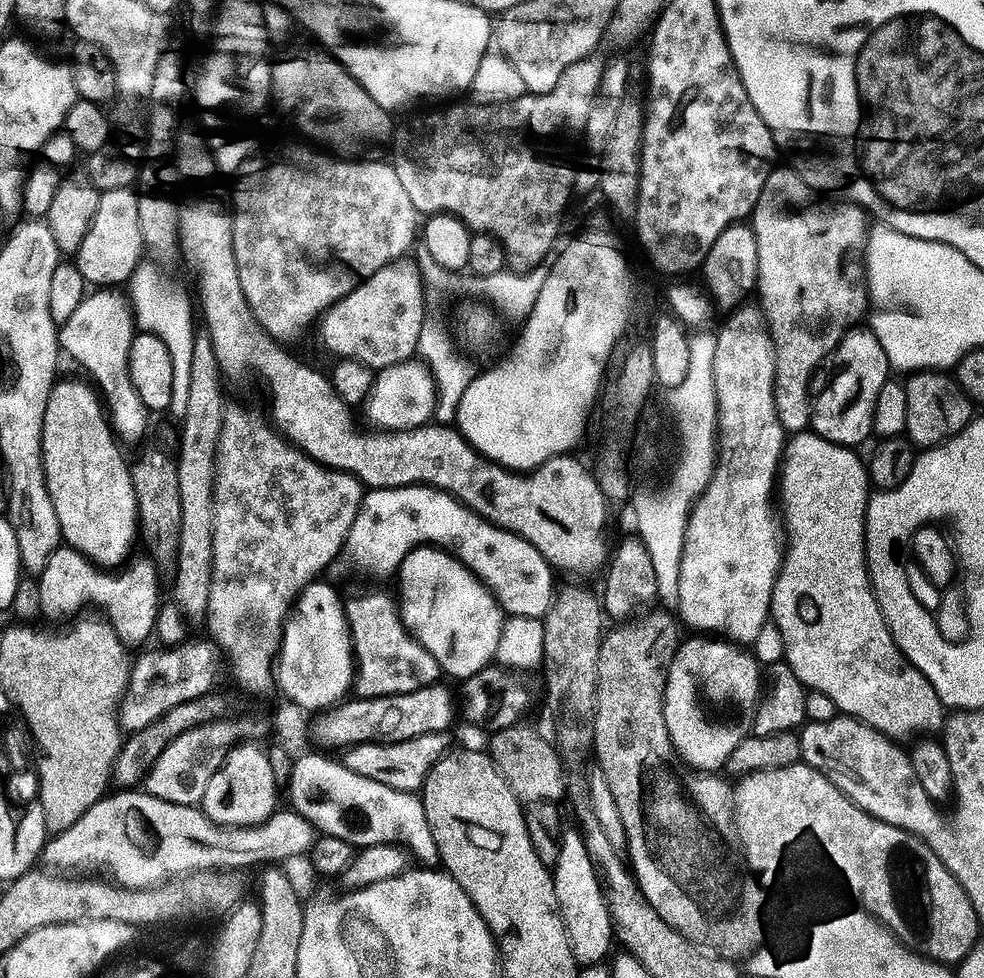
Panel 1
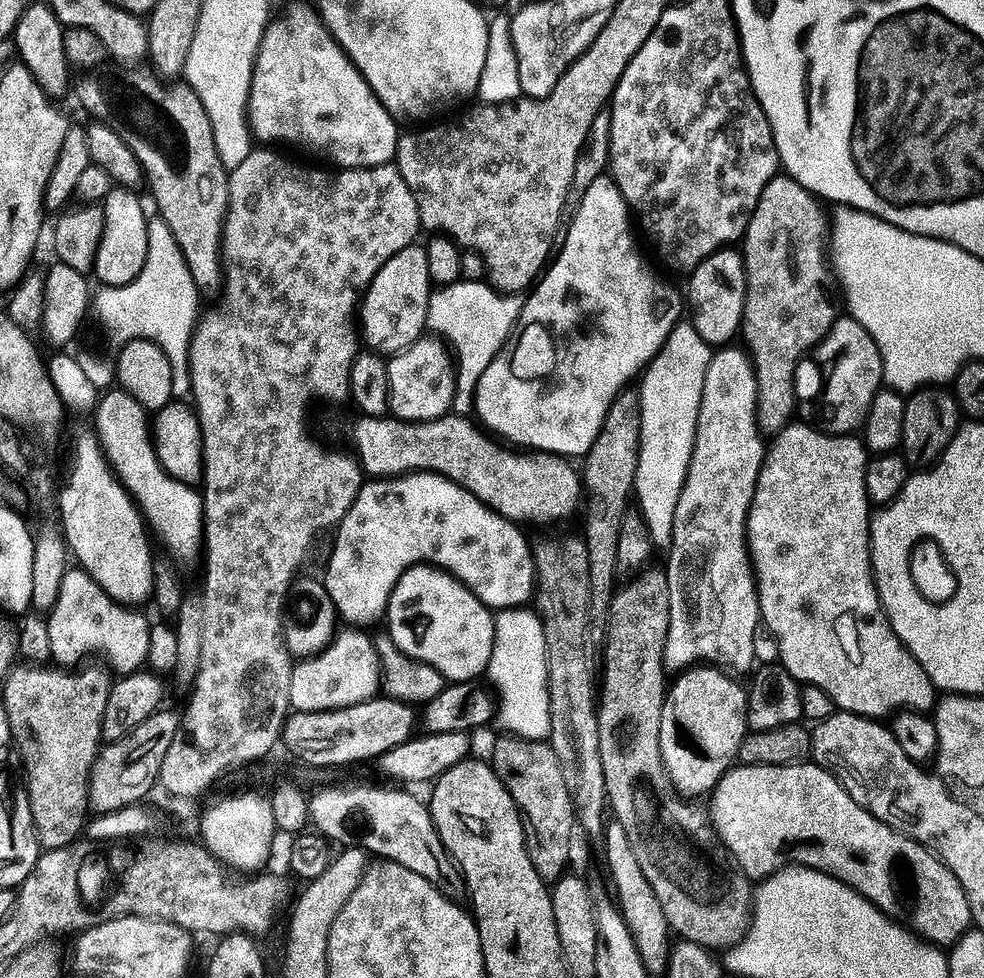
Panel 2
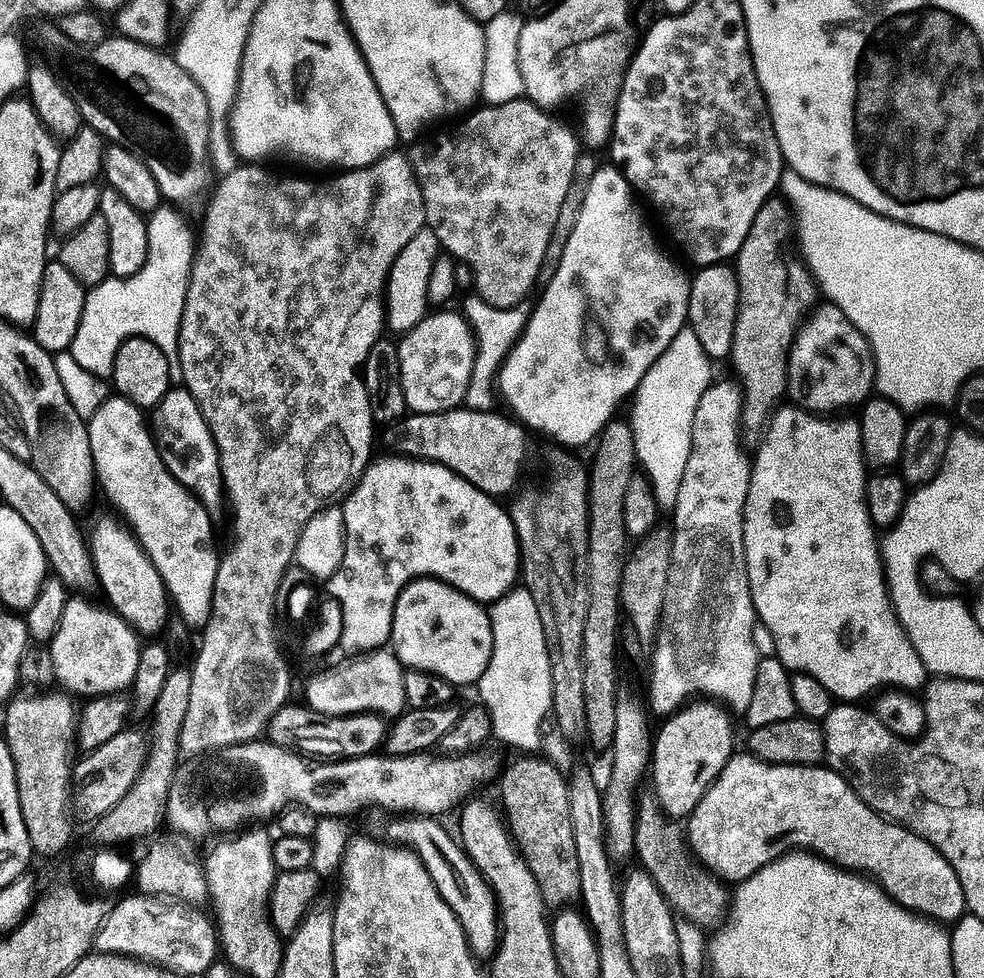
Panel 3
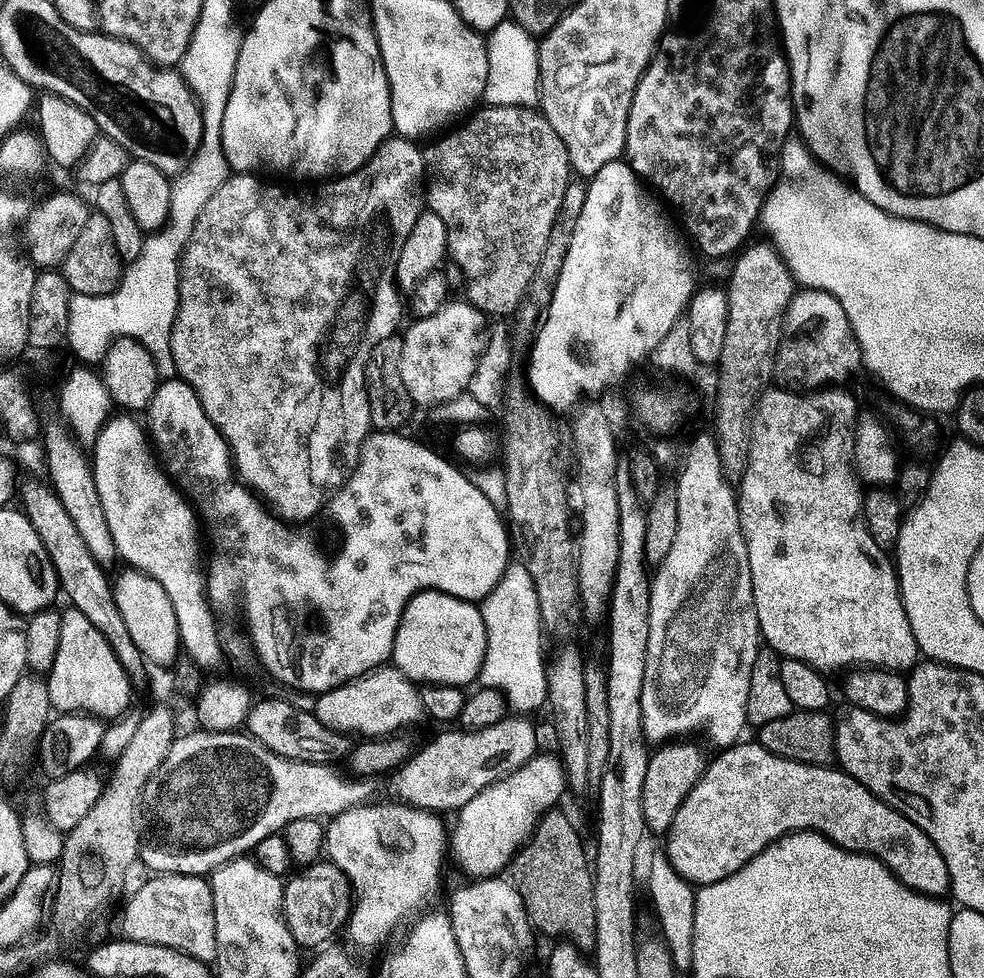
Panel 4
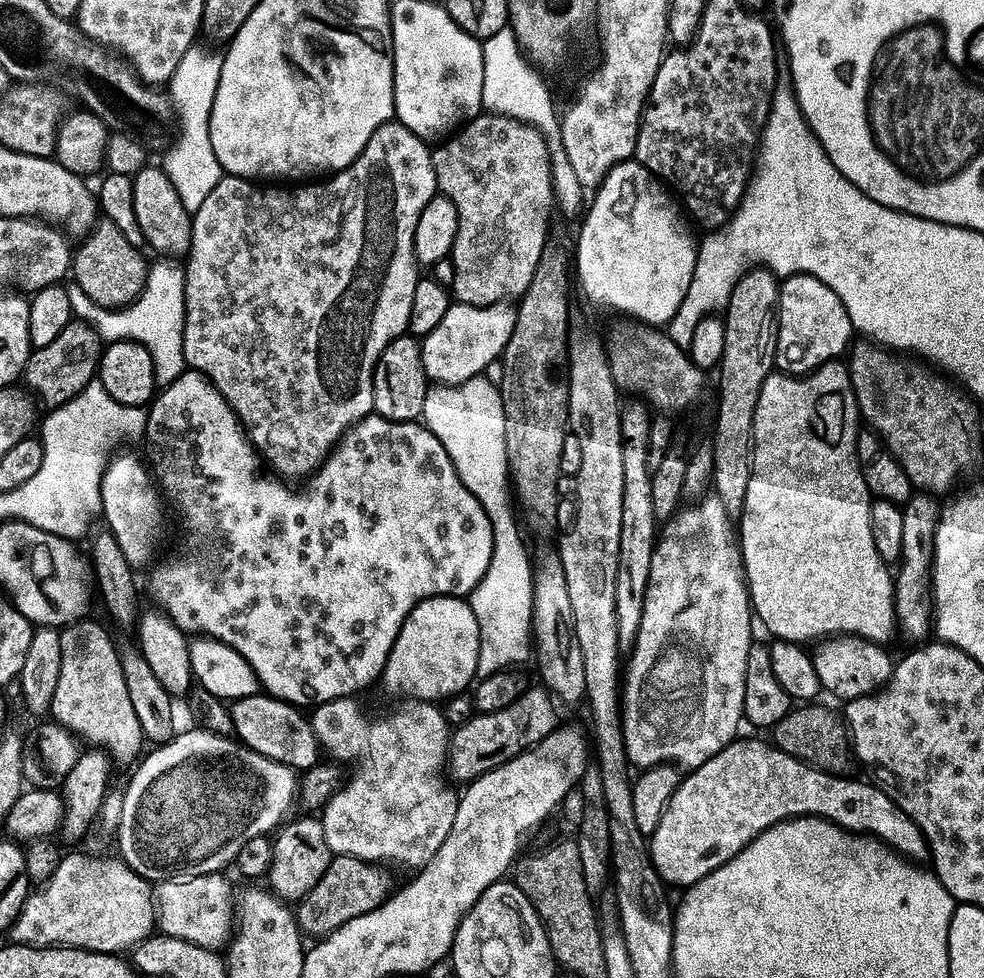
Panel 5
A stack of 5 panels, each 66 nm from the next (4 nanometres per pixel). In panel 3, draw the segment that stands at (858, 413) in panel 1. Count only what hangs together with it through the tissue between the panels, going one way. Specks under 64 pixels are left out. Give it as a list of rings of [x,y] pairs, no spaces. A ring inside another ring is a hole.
[[[831,302],[819,305],[801,323],[792,352],[788,356],[789,381],[808,380],[803,407],[817,414],[844,414],[847,408],[859,409],[876,392],[876,355],[867,338]]]

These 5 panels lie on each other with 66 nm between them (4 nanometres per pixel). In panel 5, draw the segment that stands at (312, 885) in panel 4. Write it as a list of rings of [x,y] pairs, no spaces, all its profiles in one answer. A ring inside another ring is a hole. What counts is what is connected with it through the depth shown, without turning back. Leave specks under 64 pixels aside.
[[[341,856],[320,879],[320,884],[299,905],[298,928],[301,933],[323,938],[345,926],[346,922],[379,908],[390,895],[387,876],[379,867],[354,857]]]

